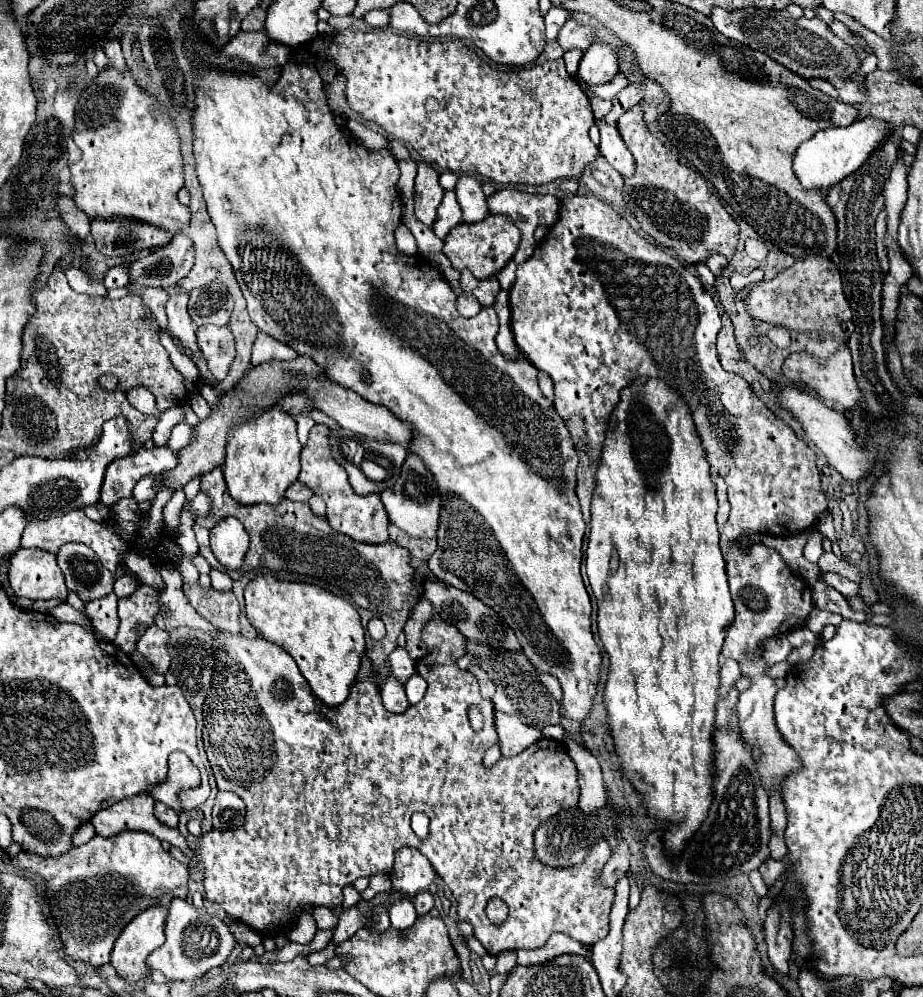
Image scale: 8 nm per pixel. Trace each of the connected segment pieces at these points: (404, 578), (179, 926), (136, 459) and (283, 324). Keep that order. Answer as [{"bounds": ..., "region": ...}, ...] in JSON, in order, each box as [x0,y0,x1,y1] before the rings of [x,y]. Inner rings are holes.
[{"bounds":[193,467,413,615],"region":[[[221,467],[201,477],[201,491],[211,499],[211,513],[203,519],[197,519],[193,529],[199,543],[199,553],[209,561],[213,569],[223,571],[219,561],[215,561],[209,551],[209,533],[215,523],[223,519],[223,515],[233,515],[245,525],[251,537],[247,551],[247,571],[257,569],[257,565],[267,565],[271,573],[289,573],[299,581],[317,583],[327,591],[351,599],[353,605],[369,609],[373,615],[399,611],[401,605],[409,601],[413,587],[413,567],[409,563],[407,549],[393,543],[367,545],[353,541],[347,535],[333,531],[325,517],[313,515],[309,503],[295,503],[283,497],[279,501],[281,505],[261,503],[253,507],[241,507],[229,499]]]},{"bounds":[147,899,235,981],"region":[[[173,899],[169,903],[169,913],[165,919],[165,937],[167,941],[149,955],[147,963],[153,971],[161,971],[169,981],[195,979],[197,975],[219,967],[227,961],[229,953],[235,947],[235,939],[221,919],[195,909],[185,899]]]},{"bounds":[101,447,177,507],"region":[[[155,447],[155,449],[139,449],[135,455],[129,455],[129,457],[123,457],[123,459],[117,459],[113,461],[107,471],[105,471],[105,481],[103,481],[103,487],[101,487],[101,503],[111,507],[115,505],[119,499],[123,497],[131,497],[131,489],[135,487],[135,483],[145,477],[145,475],[153,475],[153,477],[159,477],[163,471],[169,471],[177,465],[177,453],[167,449],[167,447]]]},{"bounds":[191,61,603,723],"region":[[[197,61],[197,67],[193,67],[193,79],[195,79],[195,109],[193,109],[193,121],[191,121],[191,123],[193,123],[193,157],[195,157],[195,165],[197,165],[197,167],[195,167],[195,169],[197,169],[197,179],[199,179],[199,183],[201,183],[203,197],[205,197],[205,201],[207,201],[207,211],[209,211],[209,215],[211,215],[211,221],[213,221],[215,229],[217,229],[217,241],[219,241],[219,247],[223,249],[227,261],[231,263],[233,273],[235,273],[235,279],[237,279],[237,283],[239,283],[239,287],[241,287],[241,293],[243,293],[243,297],[247,299],[247,313],[249,313],[251,321],[259,327],[259,331],[263,331],[263,333],[267,333],[267,335],[271,335],[271,337],[275,337],[275,339],[287,343],[287,345],[293,347],[299,355],[309,355],[309,357],[313,357],[315,363],[319,363],[319,365],[323,365],[323,367],[327,369],[329,379],[333,379],[335,383],[339,383],[339,385],[343,385],[343,387],[347,387],[347,389],[359,393],[363,399],[367,399],[367,401],[371,401],[371,403],[385,405],[395,417],[399,417],[399,419],[403,419],[403,421],[407,421],[407,423],[413,425],[413,433],[415,433],[415,437],[413,437],[413,443],[411,443],[409,451],[415,453],[415,455],[419,455],[419,457],[425,461],[425,465],[429,467],[429,471],[435,475],[437,487],[439,487],[439,491],[441,491],[441,519],[439,519],[439,531],[437,531],[437,543],[439,543],[439,547],[437,547],[437,551],[433,553],[433,557],[427,561],[427,563],[429,563],[429,569],[433,571],[433,575],[435,575],[437,579],[441,579],[441,581],[445,581],[445,583],[449,583],[449,585],[453,585],[453,587],[457,587],[457,589],[463,589],[463,591],[469,591],[469,593],[477,595],[485,605],[493,607],[493,609],[505,619],[505,623],[515,631],[519,643],[523,645],[523,653],[529,657],[529,661],[531,661],[537,669],[547,671],[547,673],[551,673],[551,675],[555,675],[555,677],[559,679],[561,689],[563,689],[563,699],[561,699],[561,713],[563,713],[563,717],[581,723],[581,721],[591,713],[591,707],[593,707],[593,697],[595,697],[595,693],[597,693],[599,669],[601,669],[603,655],[601,655],[601,649],[599,649],[599,645],[595,643],[593,633],[591,633],[591,599],[589,599],[589,595],[587,595],[587,591],[585,591],[585,585],[583,585],[583,579],[581,579],[581,573],[579,573],[579,567],[581,567],[581,543],[583,543],[583,535],[585,535],[585,523],[583,523],[583,515],[581,515],[579,499],[577,499],[577,495],[575,495],[575,485],[577,485],[575,469],[577,469],[579,457],[577,457],[577,453],[575,453],[575,447],[573,447],[571,435],[569,435],[569,431],[567,431],[567,427],[565,427],[565,421],[557,415],[553,403],[541,393],[541,389],[539,389],[539,385],[537,385],[537,369],[535,369],[527,359],[523,359],[523,355],[519,355],[519,359],[515,359],[515,361],[505,359],[505,357],[501,355],[501,351],[499,351],[499,347],[497,347],[497,343],[495,343],[495,335],[497,335],[497,331],[499,331],[499,317],[497,317],[497,313],[495,313],[493,307],[485,307],[485,309],[479,311],[479,315],[475,315],[475,317],[471,317],[471,319],[463,319],[461,315],[457,315],[457,307],[455,307],[457,295],[453,293],[451,285],[445,281],[443,273],[441,273],[431,261],[427,261],[427,259],[423,259],[423,257],[419,257],[419,255],[413,255],[413,257],[403,255],[403,253],[397,249],[397,245],[395,245],[395,237],[393,237],[393,229],[395,229],[397,223],[401,221],[401,199],[399,199],[399,193],[397,193],[399,163],[397,163],[397,159],[393,157],[393,153],[391,153],[389,149],[379,149],[379,151],[367,149],[367,147],[363,147],[361,143],[357,143],[357,141],[353,139],[353,135],[347,135],[341,127],[337,129],[337,123],[335,123],[335,119],[333,119],[333,113],[331,113],[329,107],[327,107],[327,99],[325,99],[325,93],[323,93],[323,81],[321,81],[321,77],[319,77],[319,73],[317,73],[317,69],[315,69],[313,65],[305,65],[305,63],[289,61],[283,66],[279,81],[277,81],[275,85],[269,87],[263,79],[259,79],[259,77],[255,77],[255,75],[249,75],[249,73],[237,73],[237,71],[223,71],[223,69],[217,69],[217,67],[201,65],[201,63]],[[303,273],[309,277],[309,281],[311,281],[315,287],[303,287]]]}]

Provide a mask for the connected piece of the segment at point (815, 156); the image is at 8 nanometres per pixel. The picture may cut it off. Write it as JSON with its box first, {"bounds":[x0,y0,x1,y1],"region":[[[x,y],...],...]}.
{"bounds":[793,117,893,189],"region":[[[873,117],[857,119],[847,127],[831,127],[817,131],[811,139],[799,145],[793,159],[795,175],[805,189],[831,189],[841,179],[855,173],[871,157],[871,153],[877,151],[877,147],[881,147],[885,139],[889,139],[889,131],[893,131],[891,123]]]}

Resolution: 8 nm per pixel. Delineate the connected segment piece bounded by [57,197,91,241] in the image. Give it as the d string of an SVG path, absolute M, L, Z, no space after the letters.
M59 197L57 199L57 209L59 209L63 221L71 227L71 231L75 235L79 235L79 239L87 241L89 235L91 235L91 229L89 229L91 221L89 221L89 217L81 209L77 209L73 199L71 197Z

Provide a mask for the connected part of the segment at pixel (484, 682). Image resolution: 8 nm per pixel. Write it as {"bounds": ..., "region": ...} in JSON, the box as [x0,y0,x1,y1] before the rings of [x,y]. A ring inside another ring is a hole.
{"bounds":[475,669,495,699],"region":[[[481,669],[475,671],[475,677],[477,677],[479,685],[481,685],[481,695],[483,695],[485,699],[491,699],[491,697],[495,695],[495,685],[493,685],[493,681],[491,681],[491,679],[487,677],[487,673],[481,671]]]}

